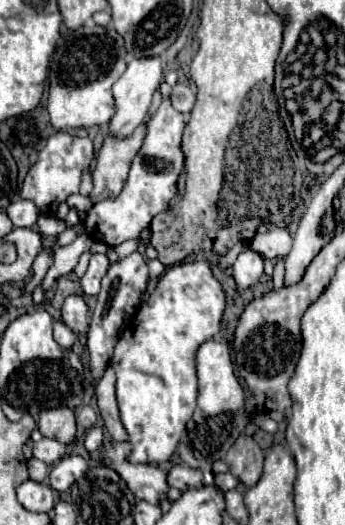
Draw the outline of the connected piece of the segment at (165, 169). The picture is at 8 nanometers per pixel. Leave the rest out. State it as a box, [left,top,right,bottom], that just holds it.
[85,99,187,247]

